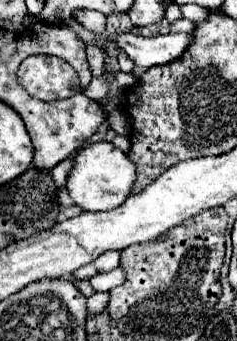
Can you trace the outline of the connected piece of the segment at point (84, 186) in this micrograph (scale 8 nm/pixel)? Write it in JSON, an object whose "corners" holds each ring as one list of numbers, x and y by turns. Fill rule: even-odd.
{"corners":[[101,141,91,143,77,151,75,165,67,177,67,191,75,205,83,211,109,211,121,205,135,185,135,165,131,163,129,155,117,149,113,143]]}

